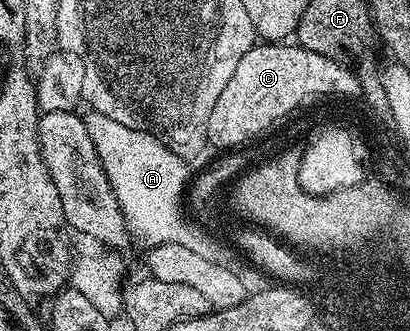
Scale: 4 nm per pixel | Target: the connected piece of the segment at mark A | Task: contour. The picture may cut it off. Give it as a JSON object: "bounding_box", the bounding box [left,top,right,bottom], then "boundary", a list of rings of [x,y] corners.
{"bounding_box":[84,112,206,252],"boundary":[[[90,112],[84,120],[128,228],[153,245],[170,241],[202,252],[206,234],[188,216],[181,217],[183,198],[191,181],[186,158],[175,155],[155,135],[123,127],[123,123],[102,113]]]}

